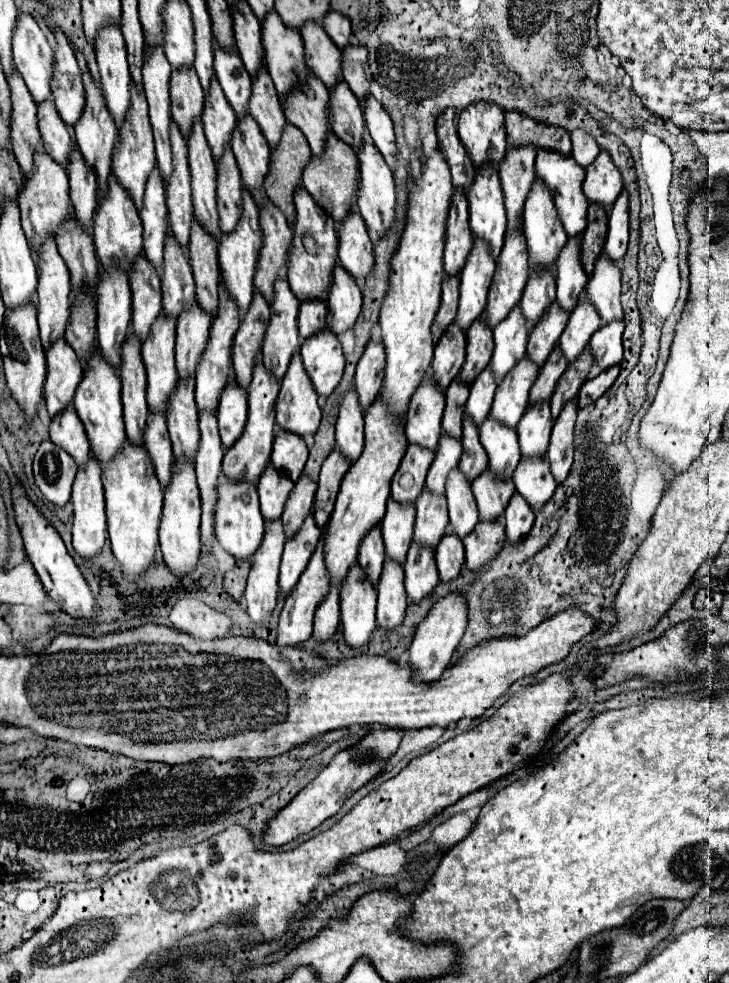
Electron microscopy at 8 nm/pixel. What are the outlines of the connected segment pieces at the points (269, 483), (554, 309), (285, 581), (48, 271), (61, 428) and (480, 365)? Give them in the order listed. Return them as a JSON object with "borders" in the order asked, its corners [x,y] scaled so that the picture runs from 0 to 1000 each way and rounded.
{"borders":[[[[365,476],[362,484],[354,488],[354,505],[357,505],[357,519],[365,531],[376,531],[387,525],[392,509],[403,496],[401,488],[392,488],[392,484],[381,484],[376,476]]],[[[765,309],[754,311],[754,317],[749,317],[749,326],[738,330],[727,338],[724,344],[724,366],[730,366],[738,374],[752,366],[757,356],[765,350],[768,340],[774,338],[774,332],[779,328],[779,319],[765,313]]],[[[425,523],[425,529],[420,529],[420,533],[414,533],[414,541],[409,541],[409,545],[403,545],[403,549],[392,549],[390,555],[390,566],[387,566],[387,574],[384,574],[384,604],[395,606],[401,602],[401,598],[406,596],[412,584],[420,580],[436,549],[442,545],[442,539],[436,539],[436,535],[431,533],[431,527]]],[[[63,248],[63,256],[58,256],[55,271],[55,285],[52,285],[52,332],[55,332],[55,346],[60,356],[66,356],[74,348],[85,346],[91,340],[91,332],[96,326],[96,279],[91,277],[91,269],[77,254],[77,248]]],[[[96,415],[96,419],[85,419],[85,423],[80,423],[80,427],[69,429],[69,448],[77,454],[82,454],[85,458],[91,458],[102,466],[107,476],[112,476],[121,470],[123,452],[118,448],[112,429],[107,429],[99,415]]],[[[656,323],[639,338],[639,366],[628,380],[628,387],[634,391],[647,391],[658,383],[658,378],[672,370],[675,356],[675,336],[661,330],[661,323]]]]}

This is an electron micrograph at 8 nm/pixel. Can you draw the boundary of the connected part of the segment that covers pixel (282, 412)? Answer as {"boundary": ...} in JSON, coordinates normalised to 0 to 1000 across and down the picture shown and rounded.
{"boundary":[[[403,362],[392,383],[387,385],[387,395],[379,407],[379,431],[412,446],[433,442],[436,437],[436,403],[420,383],[420,376],[414,374],[412,362]]]}

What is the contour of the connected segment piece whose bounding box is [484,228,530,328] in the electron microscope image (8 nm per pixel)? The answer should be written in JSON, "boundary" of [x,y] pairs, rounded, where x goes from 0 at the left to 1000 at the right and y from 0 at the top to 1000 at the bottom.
{"boundary":[[[711,232],[711,240],[705,240],[705,244],[694,244],[680,269],[664,317],[664,326],[672,334],[683,332],[711,311],[724,281],[727,273],[722,269],[722,248],[716,248],[716,232]]]}

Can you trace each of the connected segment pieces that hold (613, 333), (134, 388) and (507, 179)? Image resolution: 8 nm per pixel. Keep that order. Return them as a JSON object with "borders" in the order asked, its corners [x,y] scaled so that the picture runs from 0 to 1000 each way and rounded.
{"borders":[[[[856,328],[831,330],[820,338],[815,338],[809,346],[809,358],[815,370],[823,376],[834,376],[853,368],[853,338],[856,338]]],[[[181,344],[173,346],[173,354],[167,354],[167,411],[170,411],[170,431],[173,444],[181,452],[198,452],[198,437],[203,427],[200,413],[200,374],[192,362],[189,348]]],[[[716,151],[716,155],[697,153],[694,167],[689,167],[686,187],[689,187],[691,210],[694,210],[694,220],[697,220],[697,232],[694,232],[697,238],[702,238],[716,226],[719,205],[735,183],[733,161],[735,161],[735,155],[727,155],[727,151]]]]}

